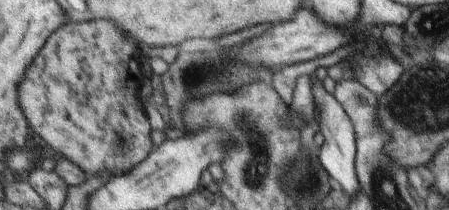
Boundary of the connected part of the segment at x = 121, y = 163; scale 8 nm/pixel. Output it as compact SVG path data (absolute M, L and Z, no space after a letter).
M112 21L66 25L62 31L52 35L50 45L46 45L42 57L34 63L34 69L30 69L30 77L26 77L26 85L21 89L21 104L31 127L45 140L44 145L50 145L88 171L110 171L112 175L136 167L152 151L152 129L136 99L137 89L130 84L131 74L124 70L114 71L114 45L130 43L122 41L122 31L114 31Z

